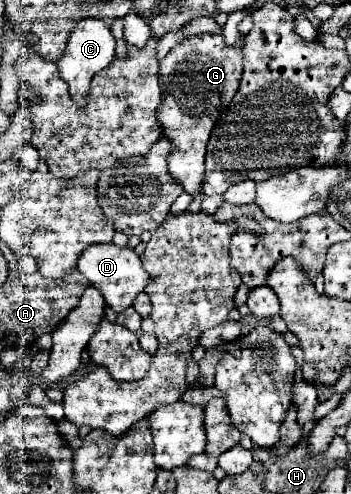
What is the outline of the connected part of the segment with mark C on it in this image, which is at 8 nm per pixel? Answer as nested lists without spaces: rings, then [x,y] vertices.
[[[97,18],[79,20],[77,26],[75,26],[75,30],[71,32],[71,38],[67,42],[65,54],[57,62],[59,76],[69,86],[71,100],[75,100],[75,104],[79,108],[85,106],[85,100],[87,100],[87,94],[89,94],[89,84],[91,84],[93,76],[97,72],[105,70],[111,64],[113,56],[115,56],[115,38],[113,38],[111,30],[105,26],[105,22],[97,20]]]

